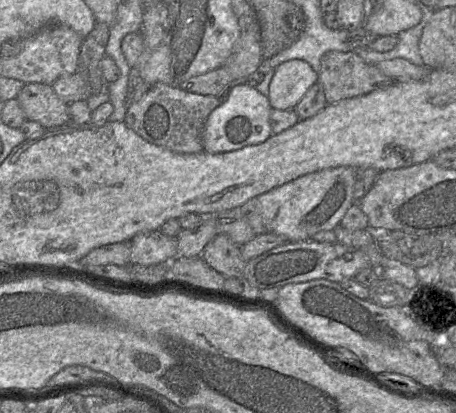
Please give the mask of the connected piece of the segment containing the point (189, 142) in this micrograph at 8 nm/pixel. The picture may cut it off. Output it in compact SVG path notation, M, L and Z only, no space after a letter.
M167 84L151 86L139 101L129 104L124 123L143 139L176 153L195 154L204 151L203 131L206 121L221 100L217 96L187 92Z

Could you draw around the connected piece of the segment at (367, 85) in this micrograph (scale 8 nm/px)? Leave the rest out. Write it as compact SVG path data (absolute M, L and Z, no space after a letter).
M329 51L321 58L317 83L323 87L327 103L334 104L343 99L388 87L395 83L395 80L383 74L375 65L366 63L355 51Z

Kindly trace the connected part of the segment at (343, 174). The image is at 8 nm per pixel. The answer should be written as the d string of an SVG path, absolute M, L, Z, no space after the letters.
M338 166L303 175L257 197L269 233L278 234L287 242L312 239L320 231L334 230L354 203L356 169Z

